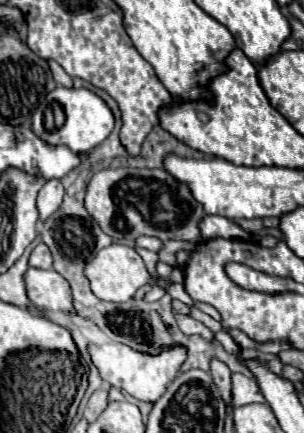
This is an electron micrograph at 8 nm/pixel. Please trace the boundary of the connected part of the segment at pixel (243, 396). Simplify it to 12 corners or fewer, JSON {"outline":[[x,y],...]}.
{"outline":[[233,373],[233,407],[263,403],[253,379]]}

